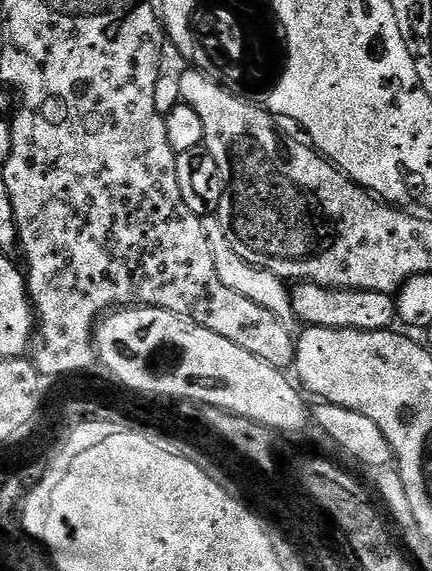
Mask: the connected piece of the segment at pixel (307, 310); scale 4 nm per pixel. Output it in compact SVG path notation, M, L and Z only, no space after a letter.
M298 283L293 288L294 318L306 327L347 327L357 331L385 331L396 323L396 299L388 291L348 291Z

